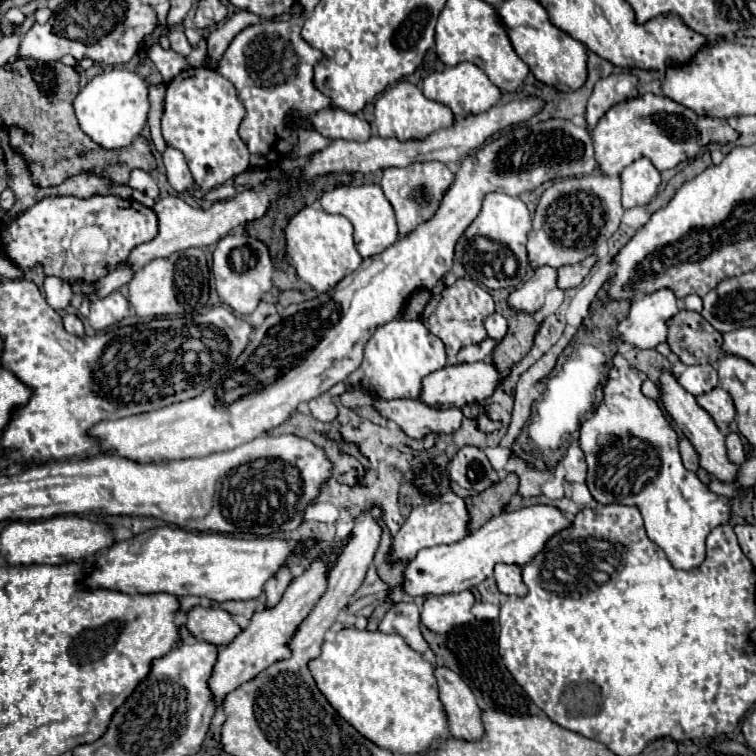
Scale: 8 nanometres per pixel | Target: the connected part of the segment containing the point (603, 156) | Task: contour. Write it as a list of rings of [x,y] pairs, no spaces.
[[[646,93],[614,105],[592,131],[596,161],[606,175],[620,175],[624,167],[634,163],[640,157],[648,157],[658,171],[674,169],[676,165],[694,159],[698,149],[704,149],[710,143],[728,145],[736,141],[740,133],[728,125],[726,119],[702,117],[674,103],[664,95]]]

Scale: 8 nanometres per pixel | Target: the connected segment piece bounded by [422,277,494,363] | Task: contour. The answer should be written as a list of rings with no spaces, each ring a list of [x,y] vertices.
[[[462,277],[454,285],[446,287],[442,293],[434,295],[428,301],[428,305],[424,307],[424,313],[422,313],[422,323],[426,325],[426,329],[432,335],[442,339],[442,343],[446,345],[448,361],[454,363],[454,357],[456,357],[456,353],[462,347],[476,345],[476,343],[486,339],[484,319],[488,315],[492,315],[492,313],[494,313],[494,299],[492,299],[492,295],[484,287],[474,283],[470,277]]]

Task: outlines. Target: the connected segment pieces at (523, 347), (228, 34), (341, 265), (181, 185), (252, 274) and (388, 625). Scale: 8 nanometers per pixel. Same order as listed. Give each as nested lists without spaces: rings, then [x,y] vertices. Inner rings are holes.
[[[526,313],[512,315],[506,337],[502,341],[498,341],[498,345],[492,353],[492,363],[496,365],[498,371],[504,373],[530,351],[536,329],[538,329],[538,325],[534,323],[532,315],[526,315]]]
[[[238,11],[234,13],[232,17],[226,19],[226,23],[218,25],[206,39],[206,45],[208,45],[208,59],[210,59],[210,67],[218,67],[224,51],[228,49],[228,45],[232,43],[232,39],[244,29],[248,27],[250,23],[256,23],[260,21],[260,17],[256,17],[254,13],[250,11]]]
[[[304,207],[288,221],[284,235],[286,235],[286,253],[296,265],[298,277],[320,293],[332,291],[340,279],[354,273],[362,263],[362,257],[354,247],[352,223],[342,215],[330,215],[324,209]]]
[[[166,145],[166,151],[162,153],[162,161],[164,161],[166,173],[168,173],[168,181],[176,191],[186,191],[194,185],[194,179],[190,175],[186,159],[178,149]]]
[[[226,235],[212,253],[212,273],[220,301],[230,305],[238,315],[248,315],[260,303],[260,297],[272,287],[274,265],[268,247],[250,235]]]
[[[396,603],[380,623],[382,633],[398,633],[418,653],[430,649],[428,641],[420,633],[420,613],[414,603]]]

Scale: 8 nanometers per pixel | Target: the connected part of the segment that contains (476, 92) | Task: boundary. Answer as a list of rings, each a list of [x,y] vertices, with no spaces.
[[[460,63],[440,73],[430,73],[422,83],[422,91],[424,91],[424,97],[450,107],[454,115],[460,115],[460,109],[464,113],[484,113],[500,101],[500,89],[474,63]]]

